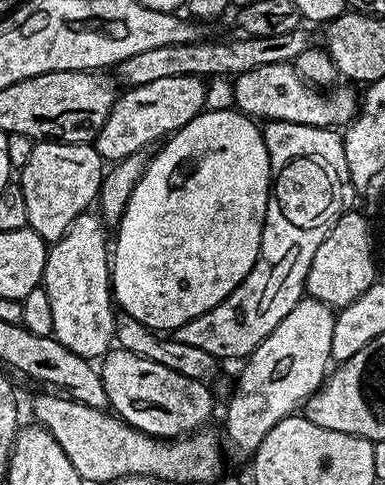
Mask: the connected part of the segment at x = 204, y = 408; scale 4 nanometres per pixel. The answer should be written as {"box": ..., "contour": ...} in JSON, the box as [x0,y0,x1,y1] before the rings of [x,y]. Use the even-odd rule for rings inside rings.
{"box":[100,347,214,440],"contour":[[[115,347],[101,357],[100,371],[104,394],[108,394],[108,405],[113,415],[136,430],[149,436],[157,436],[160,440],[172,440],[199,431],[205,425],[202,423],[214,412],[214,396],[206,389],[209,387],[203,381],[184,378],[184,374],[176,374],[176,370],[168,370],[168,366],[160,366],[160,362],[152,362],[140,354]]]}

